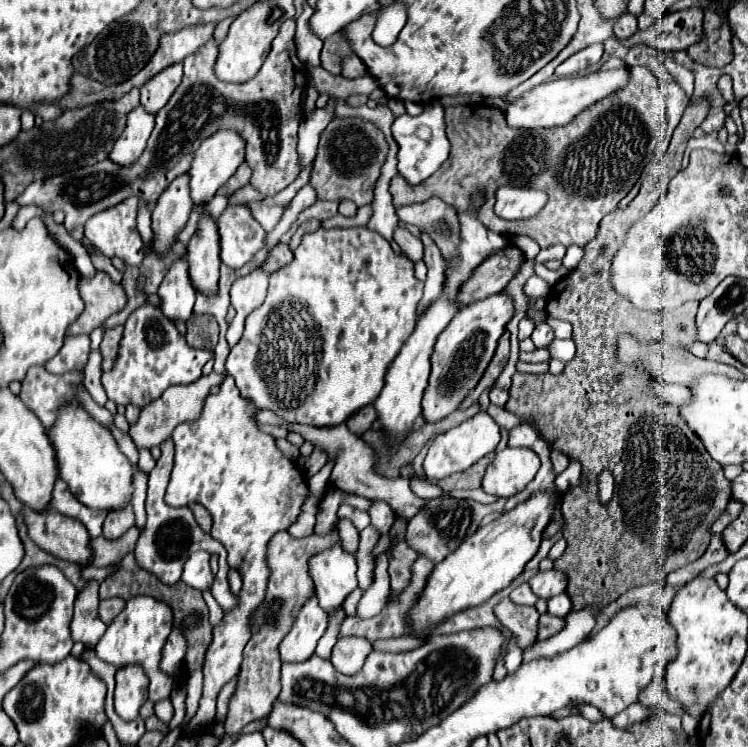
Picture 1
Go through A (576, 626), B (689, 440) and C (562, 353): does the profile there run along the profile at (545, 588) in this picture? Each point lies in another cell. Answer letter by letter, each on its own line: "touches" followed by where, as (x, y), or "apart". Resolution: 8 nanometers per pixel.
A: apart
B: touches (566, 575)
C: apart

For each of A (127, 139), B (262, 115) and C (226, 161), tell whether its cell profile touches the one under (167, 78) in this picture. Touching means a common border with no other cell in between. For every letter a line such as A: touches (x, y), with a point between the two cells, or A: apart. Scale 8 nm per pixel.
A: touches (146, 110)
B: touches (174, 90)
C: apart

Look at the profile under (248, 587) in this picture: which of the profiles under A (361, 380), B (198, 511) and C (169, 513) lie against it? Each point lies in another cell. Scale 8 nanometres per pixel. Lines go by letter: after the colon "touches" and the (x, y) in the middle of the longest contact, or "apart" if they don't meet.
A: touches (238, 391)
B: touches (206, 511)
C: touches (169, 480)

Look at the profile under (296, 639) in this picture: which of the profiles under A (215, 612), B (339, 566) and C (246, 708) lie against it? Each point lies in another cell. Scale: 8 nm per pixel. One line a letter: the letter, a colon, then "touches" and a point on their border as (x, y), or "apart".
A: apart
B: touches (319, 604)
C: touches (290, 627)

